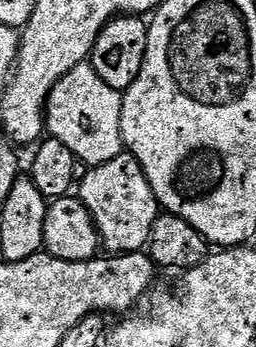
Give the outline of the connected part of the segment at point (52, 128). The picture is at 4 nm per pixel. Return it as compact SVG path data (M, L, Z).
M91 62L79 63L54 85L46 102L46 131L51 138L62 141L66 149L89 168L102 165L125 150L120 136L121 92L102 81Z

